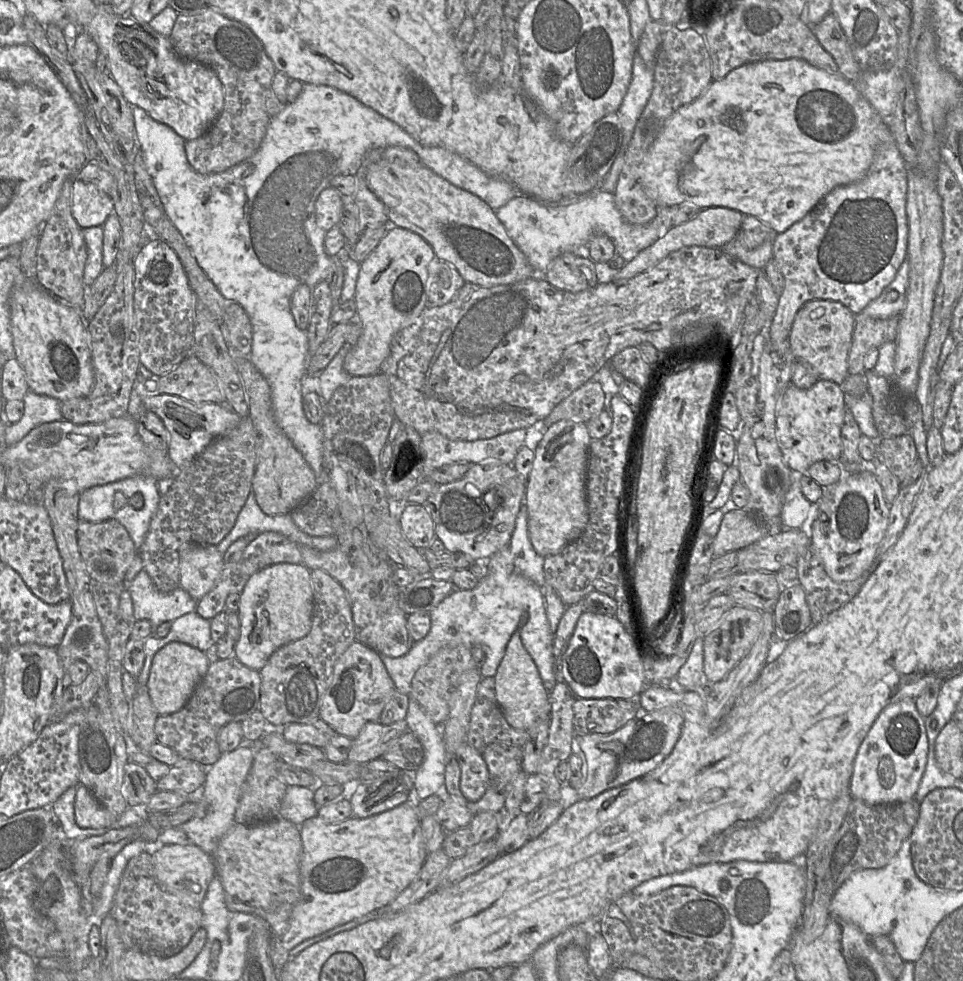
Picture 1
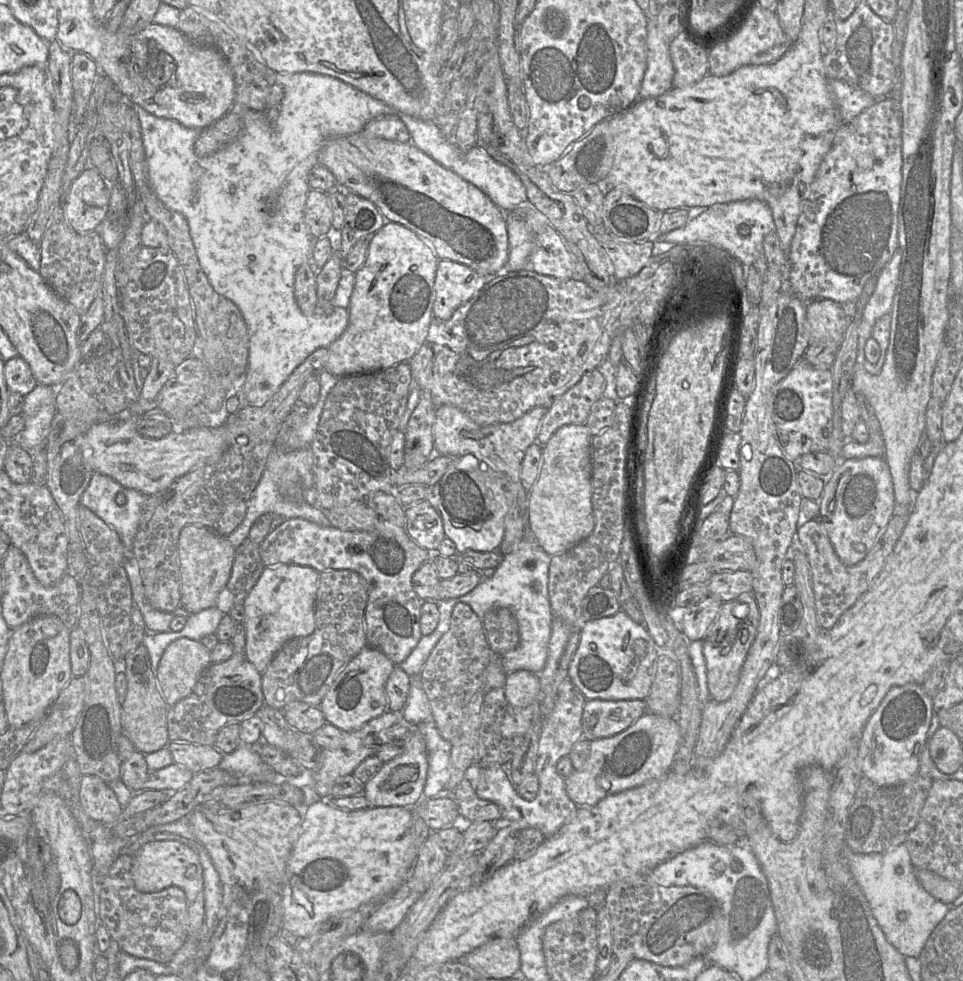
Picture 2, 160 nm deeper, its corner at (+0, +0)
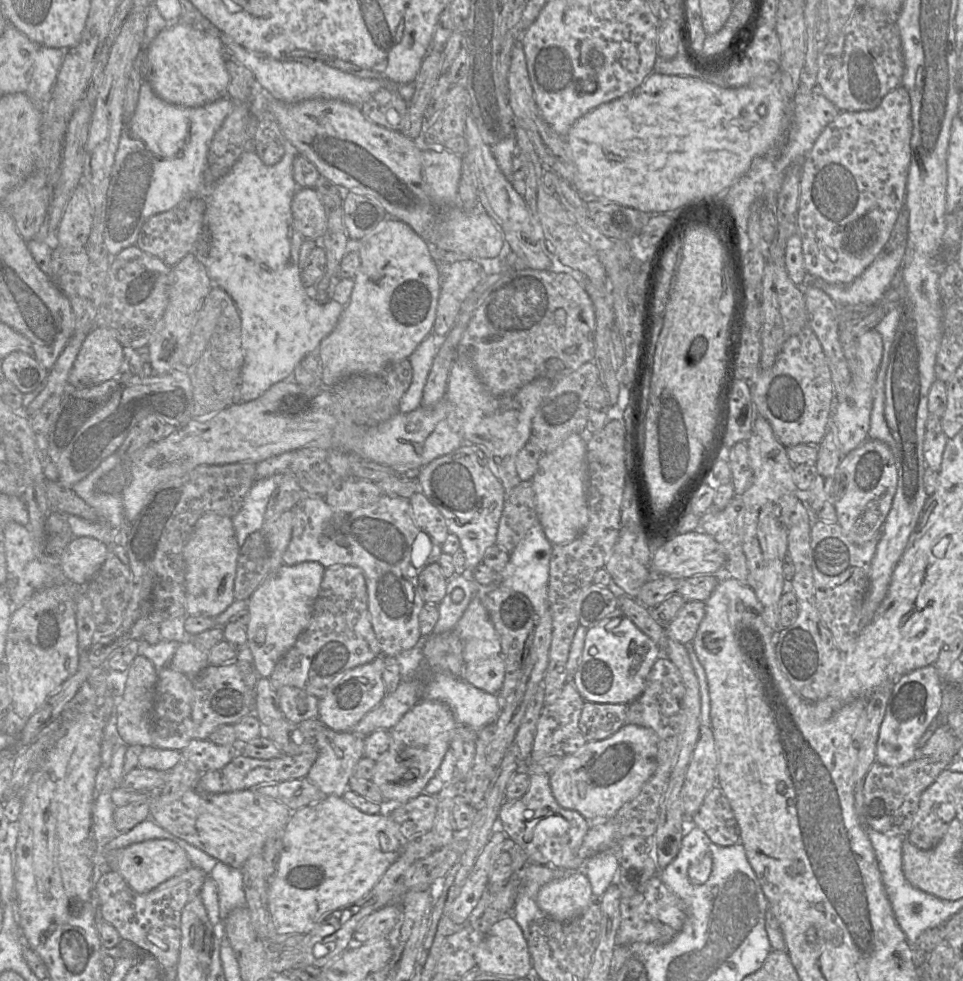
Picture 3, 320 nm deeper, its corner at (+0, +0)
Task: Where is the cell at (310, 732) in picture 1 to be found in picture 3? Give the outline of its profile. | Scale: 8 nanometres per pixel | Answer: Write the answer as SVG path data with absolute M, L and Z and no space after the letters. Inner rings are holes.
M283 686L277 690L279 704L284 718L299 724L304 720L317 718L319 698L303 689Z

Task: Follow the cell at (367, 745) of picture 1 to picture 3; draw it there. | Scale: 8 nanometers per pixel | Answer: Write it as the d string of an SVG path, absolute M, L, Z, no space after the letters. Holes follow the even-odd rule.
M323 726L314 737L318 756L307 774L307 778L316 785L324 795L343 796L349 787L355 766L364 755L364 738L352 731L336 732Z

